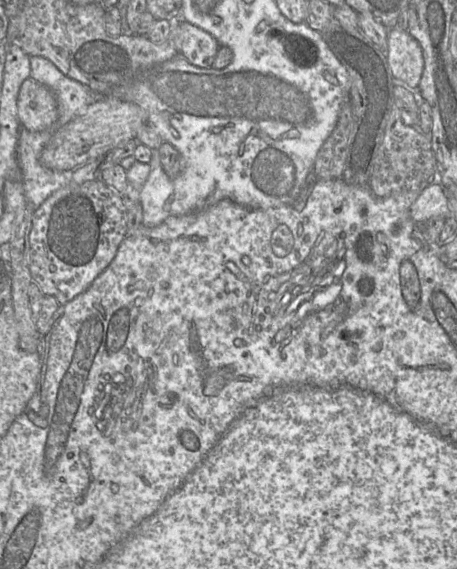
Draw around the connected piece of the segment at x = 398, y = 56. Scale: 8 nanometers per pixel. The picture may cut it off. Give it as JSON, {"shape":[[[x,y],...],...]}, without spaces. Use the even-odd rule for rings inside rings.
{"shape":[[[394,27],[388,30],[386,58],[397,84],[418,91],[424,67],[419,43],[407,30]]]}

